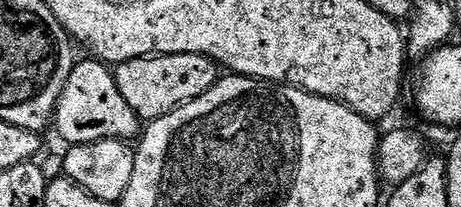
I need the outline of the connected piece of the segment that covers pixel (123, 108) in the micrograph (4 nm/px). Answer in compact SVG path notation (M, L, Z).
M99 60L87 61L77 61L70 72L70 80L66 80L66 88L62 88L62 96L54 115L54 130L56 126L61 140L68 146L111 138L135 139L141 133L142 120L134 112L134 108L130 108L130 104L122 100L115 73Z

